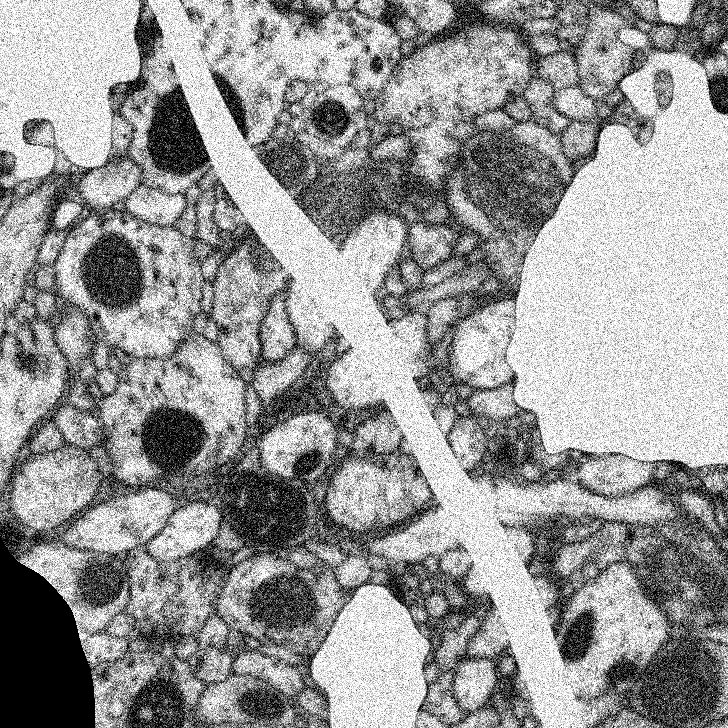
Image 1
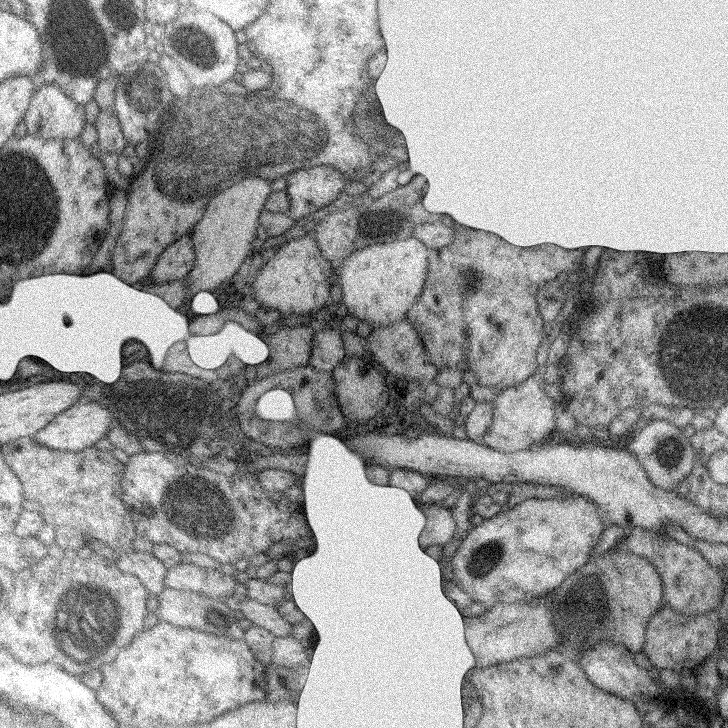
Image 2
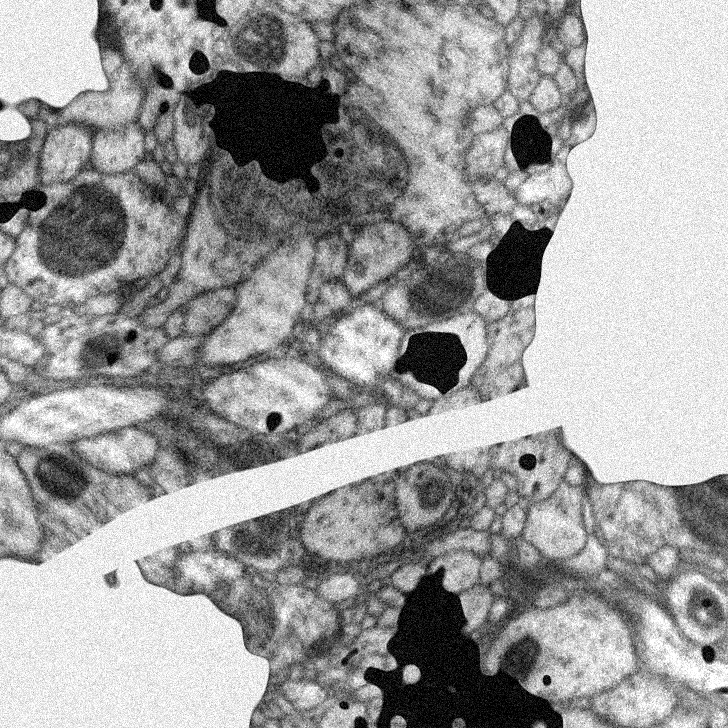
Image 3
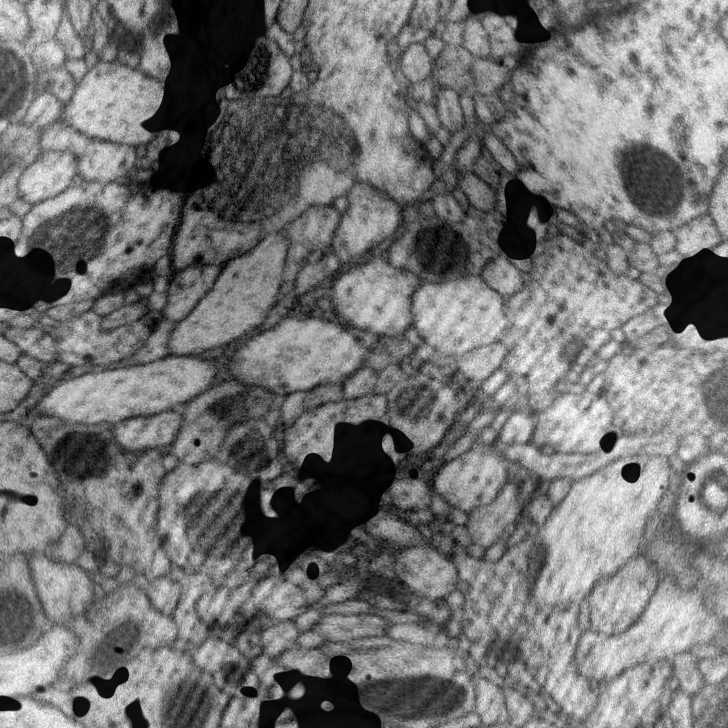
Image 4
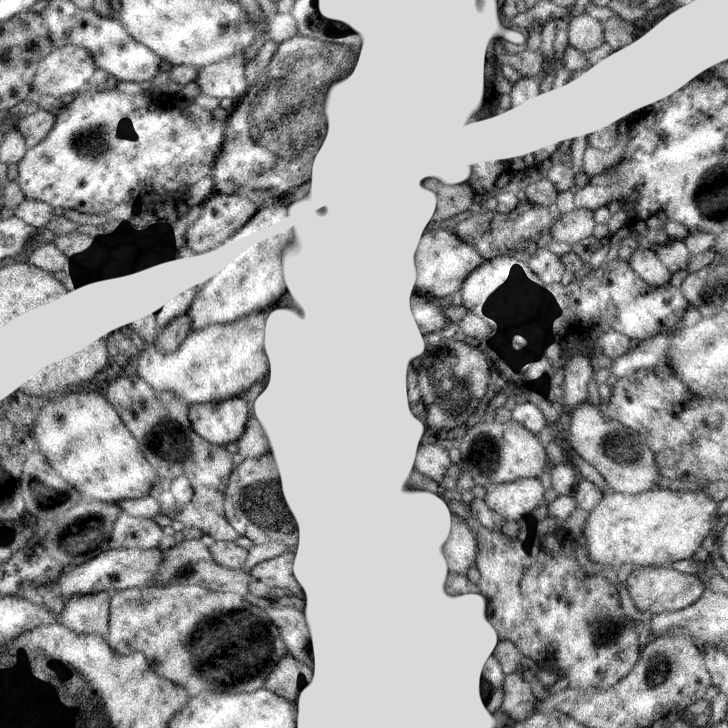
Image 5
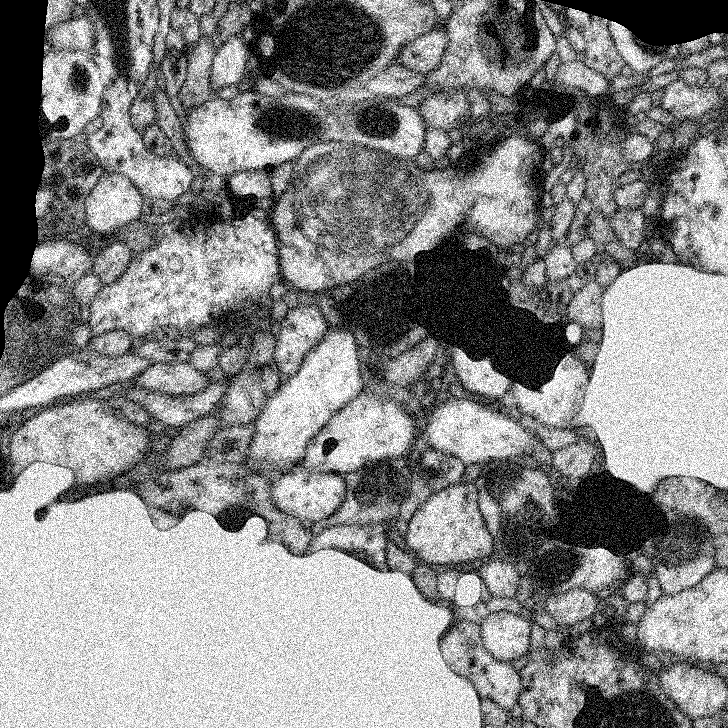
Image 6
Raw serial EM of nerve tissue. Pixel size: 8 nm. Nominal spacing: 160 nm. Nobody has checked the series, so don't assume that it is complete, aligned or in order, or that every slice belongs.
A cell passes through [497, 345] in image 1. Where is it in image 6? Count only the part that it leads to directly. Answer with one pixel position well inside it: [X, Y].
[558, 390]

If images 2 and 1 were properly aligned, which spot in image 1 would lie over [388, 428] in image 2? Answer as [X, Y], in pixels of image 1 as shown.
[501, 476]

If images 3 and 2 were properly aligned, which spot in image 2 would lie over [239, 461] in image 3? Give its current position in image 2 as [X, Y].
[195, 412]

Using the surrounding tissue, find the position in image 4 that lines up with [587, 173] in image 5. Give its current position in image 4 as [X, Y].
[509, 160]

